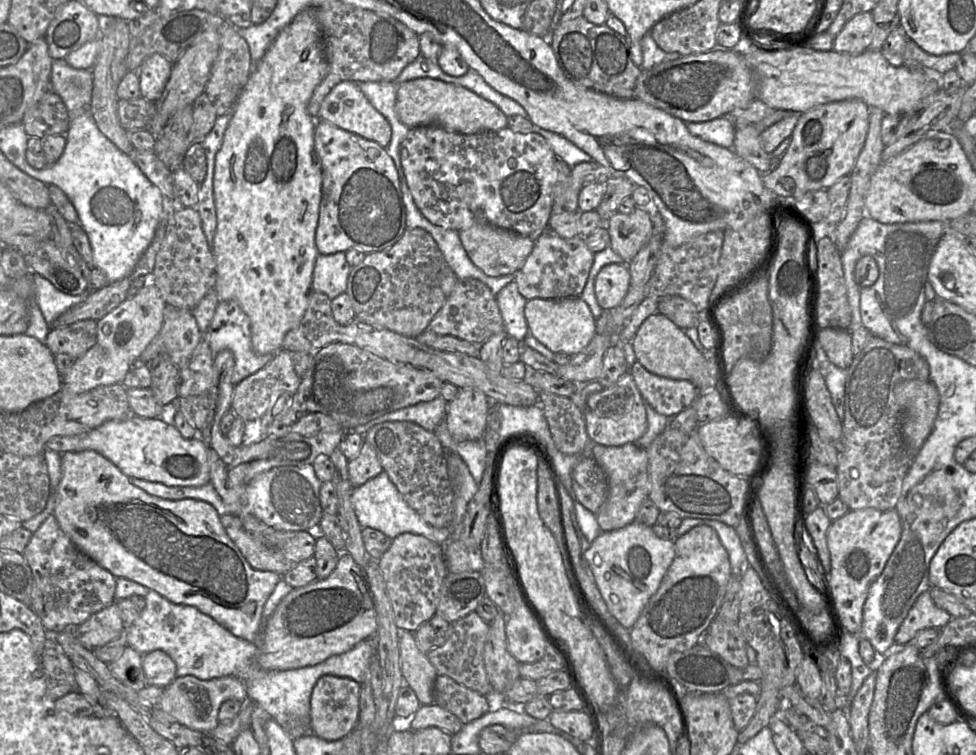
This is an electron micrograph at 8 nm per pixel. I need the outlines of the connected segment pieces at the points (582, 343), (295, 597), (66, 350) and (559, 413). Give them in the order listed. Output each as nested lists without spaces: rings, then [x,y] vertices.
[[[581,297],[529,299],[525,304],[524,314],[530,334],[553,353],[563,352],[571,356],[578,354],[597,333],[597,319]]]
[[[341,552],[329,577],[293,589],[280,602],[267,622],[257,665],[270,671],[315,666],[351,650],[363,640],[376,639],[377,629],[375,606],[363,570],[351,555]]]
[[[81,320],[66,327],[51,329],[46,346],[53,355],[68,354],[74,359],[82,357],[97,341],[97,321]]]
[[[539,392],[553,441],[567,455],[585,455],[591,443],[586,432],[584,414],[573,399],[548,392]]]

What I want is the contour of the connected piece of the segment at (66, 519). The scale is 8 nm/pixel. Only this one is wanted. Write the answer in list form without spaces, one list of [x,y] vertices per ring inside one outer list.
[[[85,450],[61,454],[61,480],[52,515],[76,547],[115,578],[136,582],[174,604],[195,607],[234,636],[256,642],[264,605],[283,577],[275,572],[252,568],[225,532],[220,515],[210,504],[194,499],[167,500],[149,495],[133,486],[129,477],[107,458]]]

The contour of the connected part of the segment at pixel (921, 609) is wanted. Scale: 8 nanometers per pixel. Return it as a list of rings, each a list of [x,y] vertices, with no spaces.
[[[927,590],[919,595],[901,623],[895,635],[894,644],[913,643],[913,639],[922,630],[933,627],[942,629],[951,619],[952,616],[947,611],[934,603],[930,590]]]

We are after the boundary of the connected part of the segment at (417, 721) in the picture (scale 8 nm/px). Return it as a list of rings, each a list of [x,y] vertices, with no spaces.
[[[433,703],[421,706],[413,715],[410,724],[410,730],[413,732],[428,727],[440,728],[452,736],[462,729],[463,724],[454,714]]]

